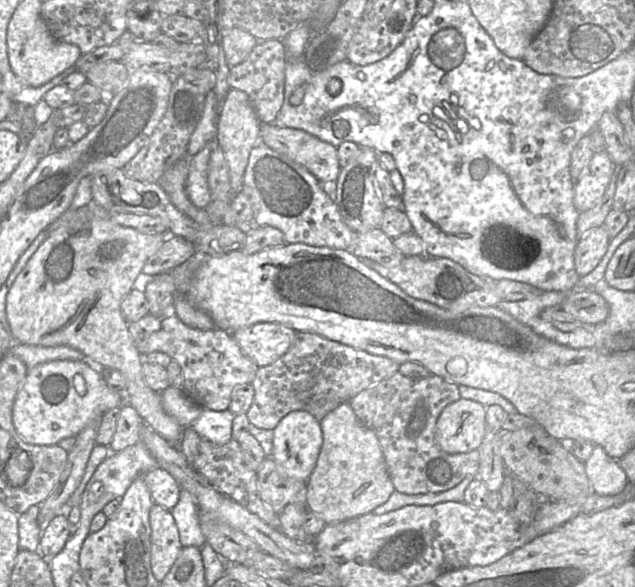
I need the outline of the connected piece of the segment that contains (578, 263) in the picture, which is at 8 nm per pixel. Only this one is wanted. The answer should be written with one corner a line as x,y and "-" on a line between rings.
603,227
589,231
577,240
574,252
574,267
579,277
593,271
604,255
610,243
610,237

